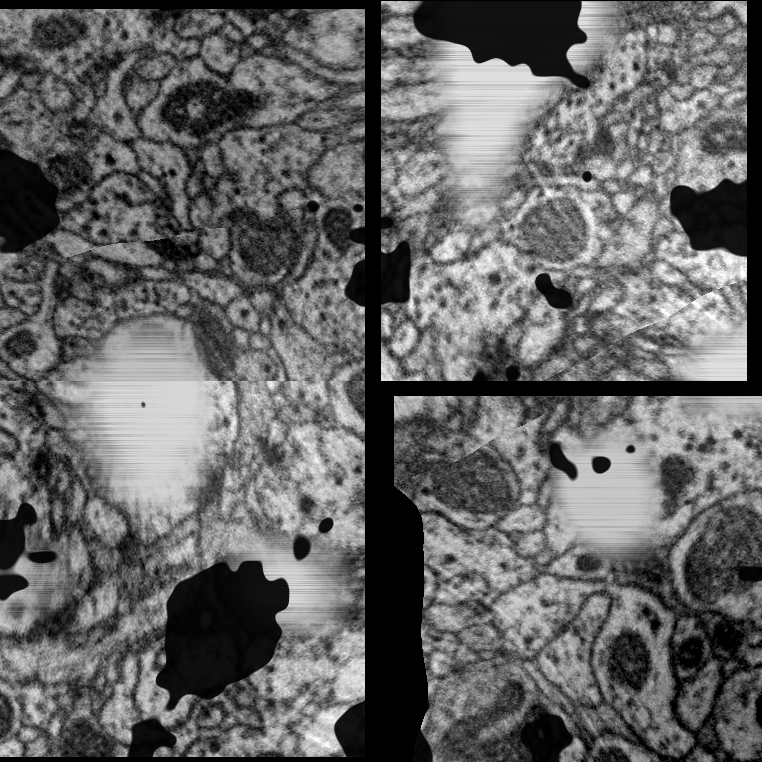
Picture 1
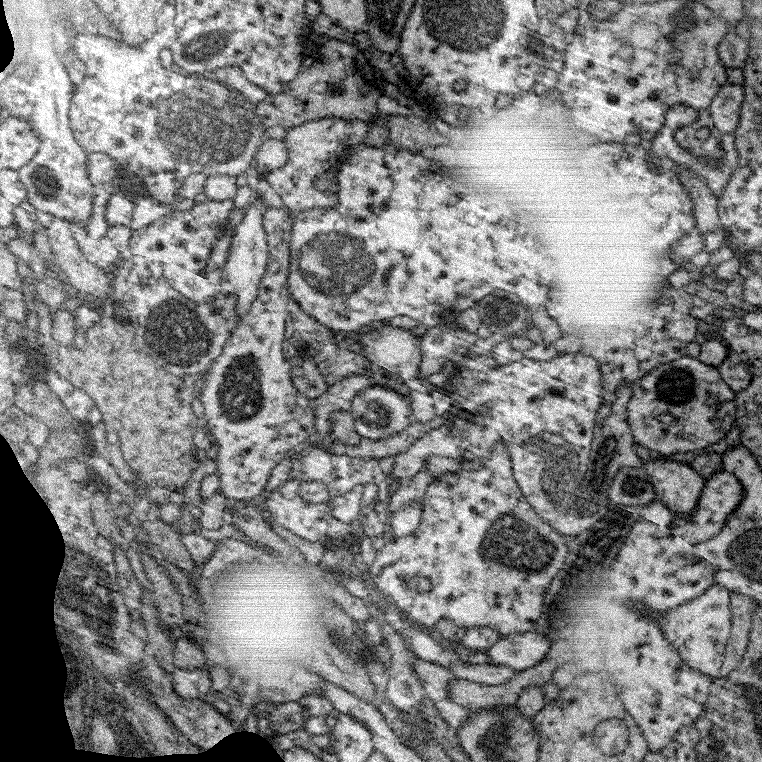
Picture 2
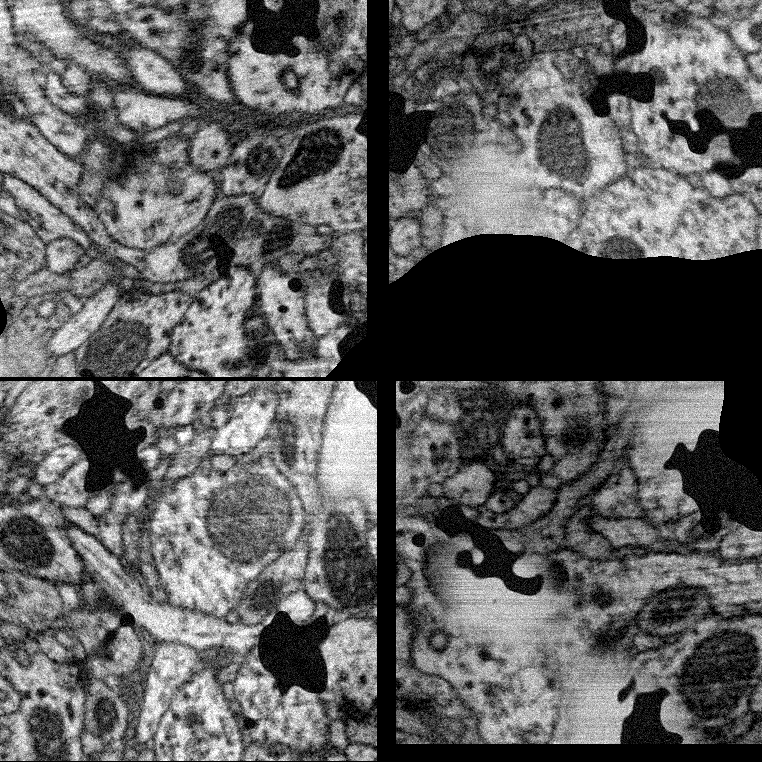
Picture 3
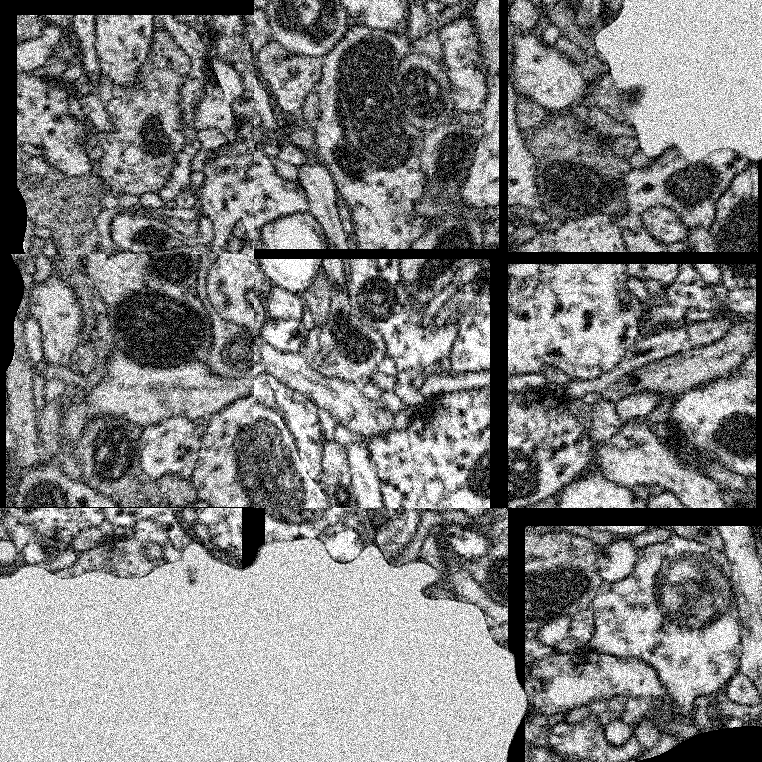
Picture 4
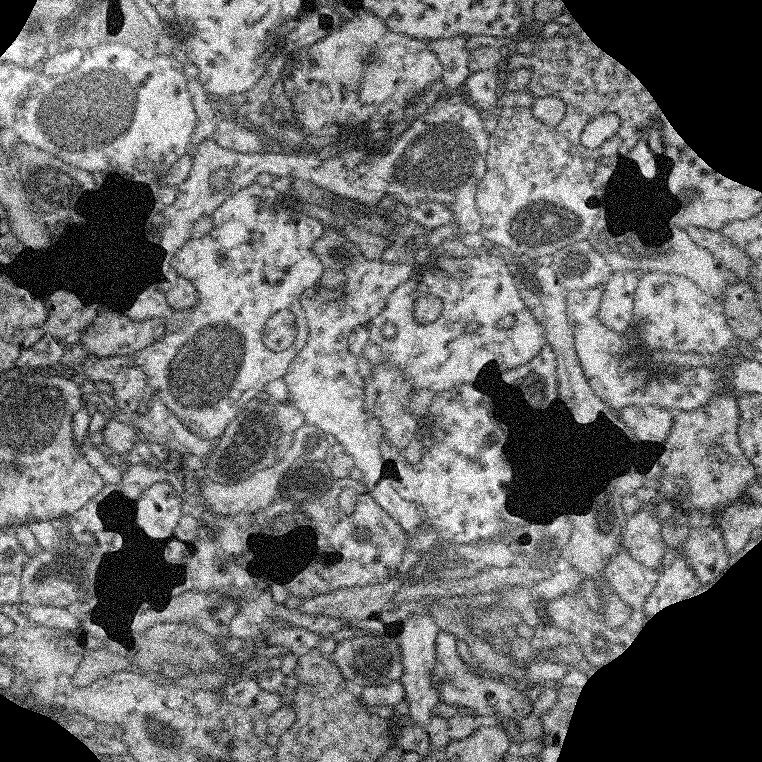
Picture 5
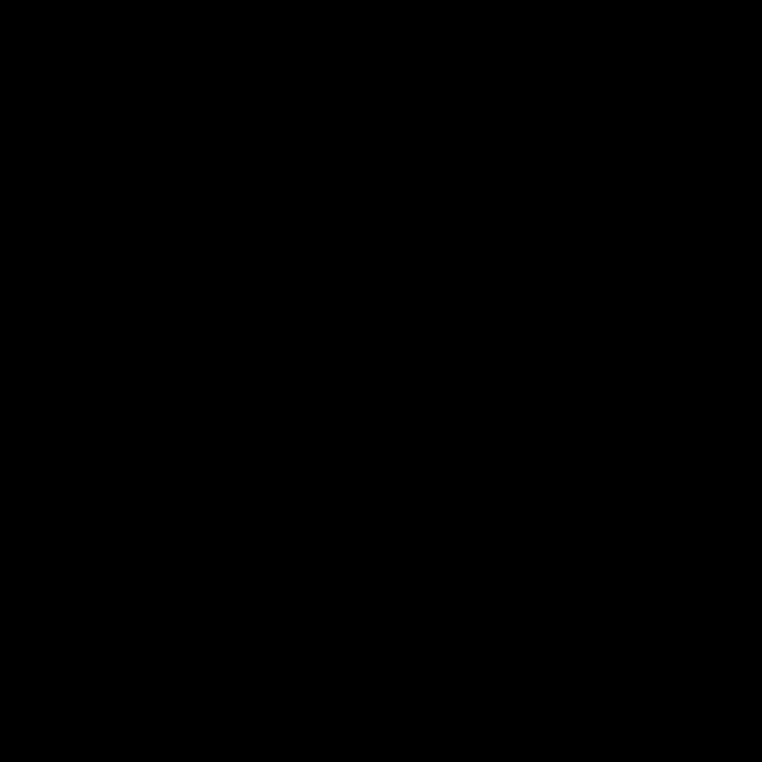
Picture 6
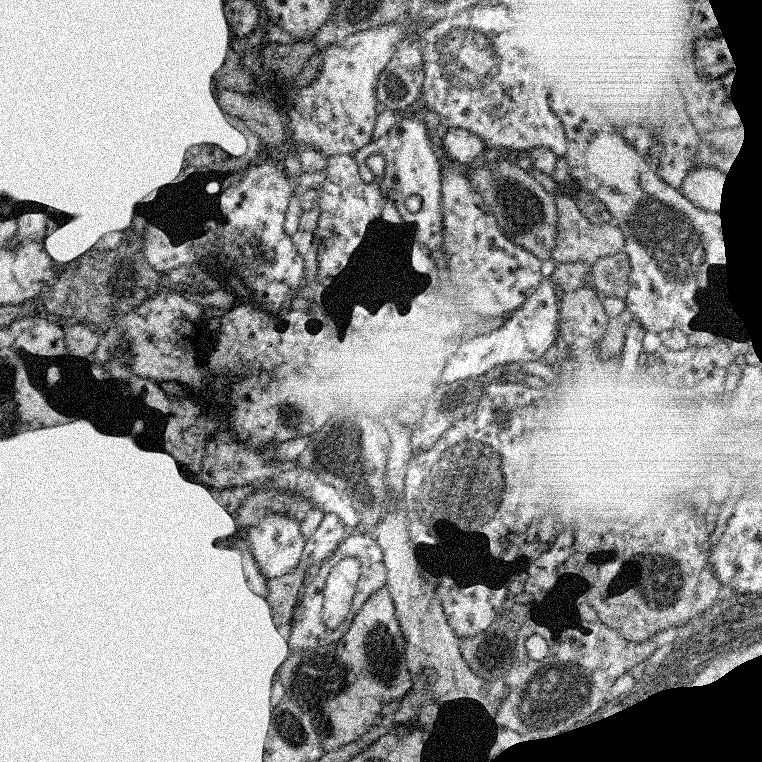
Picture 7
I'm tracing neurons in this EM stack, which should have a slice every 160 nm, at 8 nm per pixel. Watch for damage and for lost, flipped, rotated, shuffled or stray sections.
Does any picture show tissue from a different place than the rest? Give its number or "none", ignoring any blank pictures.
none

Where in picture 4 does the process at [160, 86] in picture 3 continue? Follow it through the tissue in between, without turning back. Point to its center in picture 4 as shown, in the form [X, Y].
[616, 561]

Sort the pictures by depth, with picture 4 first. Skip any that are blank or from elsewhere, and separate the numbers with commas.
4, 7, 3, 5, 2, 1

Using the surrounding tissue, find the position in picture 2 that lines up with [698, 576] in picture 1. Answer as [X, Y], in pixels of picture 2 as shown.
[596, 505]

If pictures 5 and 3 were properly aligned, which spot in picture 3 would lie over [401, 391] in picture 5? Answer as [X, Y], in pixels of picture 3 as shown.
[276, 714]

